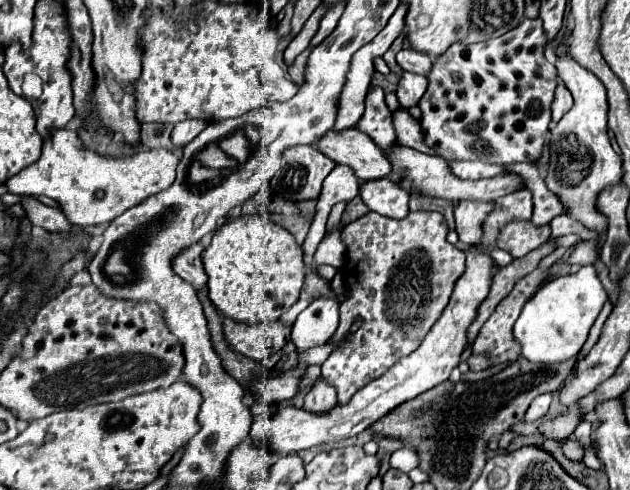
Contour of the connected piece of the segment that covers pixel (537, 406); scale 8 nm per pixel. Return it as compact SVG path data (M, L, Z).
M548 393L536 397L536 399L530 403L530 407L528 407L524 419L526 419L526 421L536 421L536 419L544 417L546 411L548 411L548 407L550 407L550 401L552 401L552 397L550 397Z

